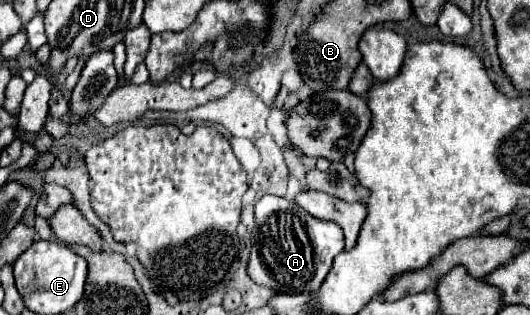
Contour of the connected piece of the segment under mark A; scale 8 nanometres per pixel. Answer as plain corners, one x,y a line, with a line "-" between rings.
263,196
255,206
255,228
251,232
251,258
247,272
255,284
279,294
315,294
331,270
333,258
345,250
343,230
335,222
317,220
301,206
279,196

